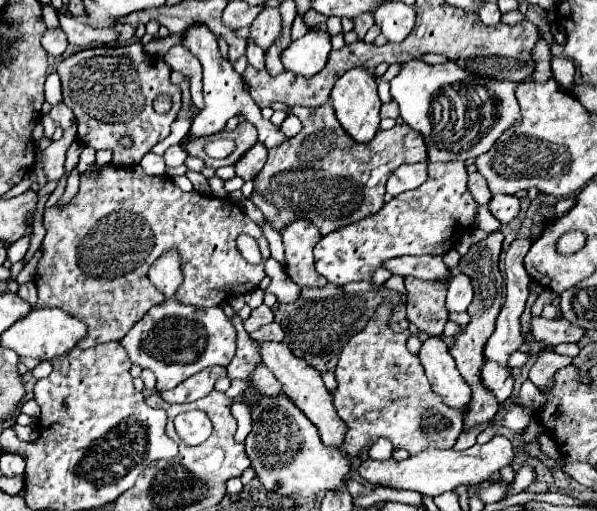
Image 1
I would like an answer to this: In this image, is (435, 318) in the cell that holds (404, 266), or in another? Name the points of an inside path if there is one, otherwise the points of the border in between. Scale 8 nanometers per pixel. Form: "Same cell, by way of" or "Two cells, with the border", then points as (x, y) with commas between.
Two cells, with the border (404, 278), (412, 276), (416, 277), (416, 279), (423, 279), (424, 281), (439, 281), (447, 283)

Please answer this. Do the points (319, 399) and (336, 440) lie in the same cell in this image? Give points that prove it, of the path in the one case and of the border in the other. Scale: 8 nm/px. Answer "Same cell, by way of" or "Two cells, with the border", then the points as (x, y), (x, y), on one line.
Same cell, by way of (327, 420)

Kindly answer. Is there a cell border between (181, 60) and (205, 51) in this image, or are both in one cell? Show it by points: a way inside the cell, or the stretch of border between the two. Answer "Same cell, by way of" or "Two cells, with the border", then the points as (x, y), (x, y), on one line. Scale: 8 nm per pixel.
Two cells, with the border (181, 44), (184, 45), (184, 47), (187, 47), (191, 51), (191, 54), (195, 55), (200, 60), (203, 69), (202, 83), (204, 107), (198, 109)

